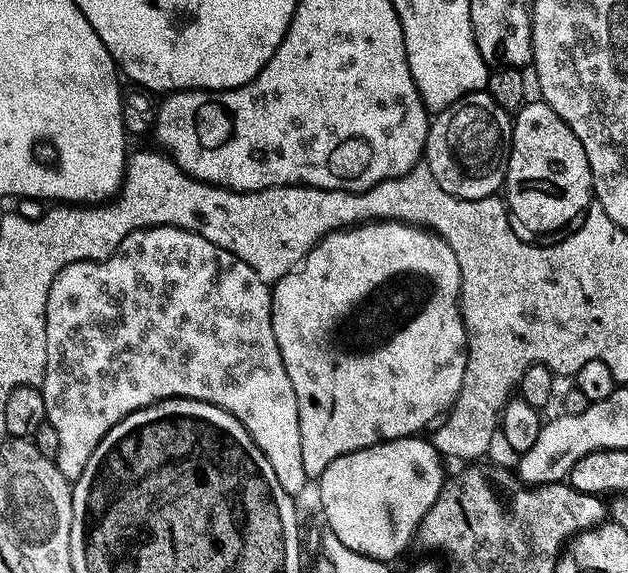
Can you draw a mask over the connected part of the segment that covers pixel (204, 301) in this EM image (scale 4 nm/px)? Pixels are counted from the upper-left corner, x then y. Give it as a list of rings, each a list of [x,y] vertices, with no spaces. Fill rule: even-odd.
[[[152,227],[150,231],[135,231],[127,237],[127,241],[123,241],[123,245],[111,258],[101,263],[72,263],[64,267],[55,285],[51,285],[51,297],[47,301],[47,373],[43,390],[47,401],[48,423],[59,433],[59,457],[55,462],[59,473],[63,473],[69,483],[77,483],[79,477],[83,477],[83,469],[87,469],[87,461],[91,461],[95,449],[99,449],[103,437],[107,437],[107,433],[111,433],[111,429],[122,423],[127,416],[167,399],[194,399],[231,413],[246,427],[255,445],[259,445],[267,461],[271,461],[271,469],[275,469],[275,477],[279,477],[279,485],[283,485],[287,494],[300,497],[311,487],[307,469],[303,469],[299,401],[295,397],[295,385],[291,385],[291,377],[287,377],[287,369],[279,353],[279,341],[275,341],[273,291],[270,284],[263,282],[255,269],[251,269],[251,265],[227,253],[227,249],[219,249],[219,245],[211,245],[211,241],[179,227]]]

